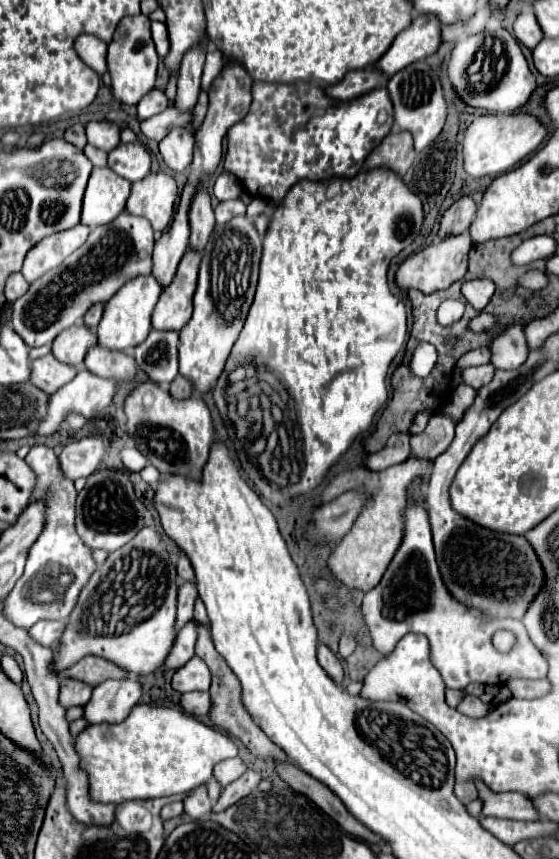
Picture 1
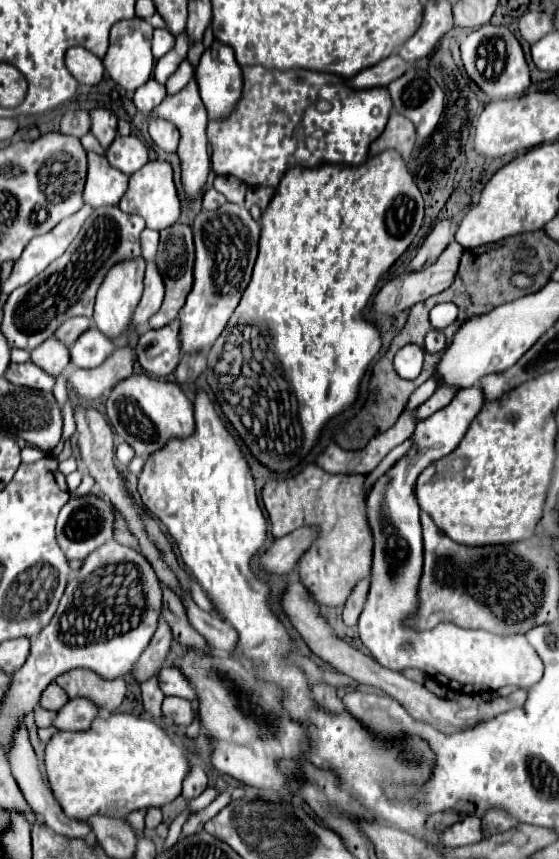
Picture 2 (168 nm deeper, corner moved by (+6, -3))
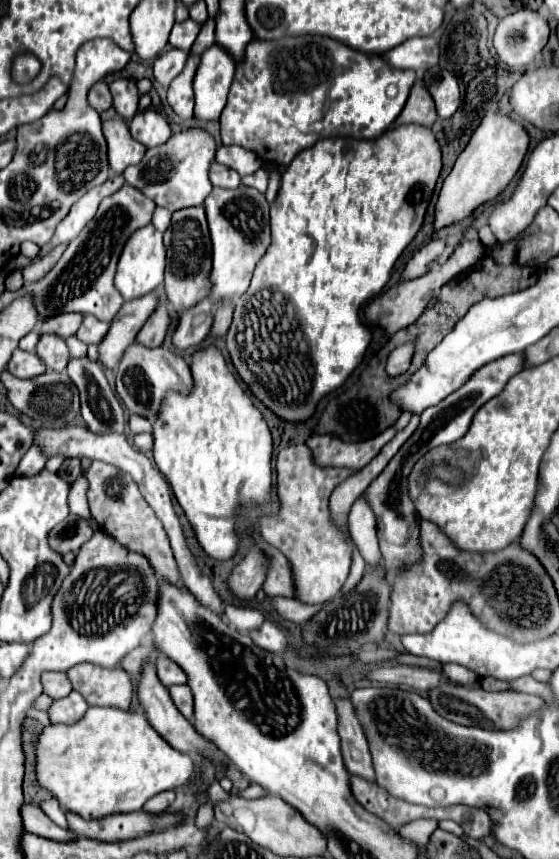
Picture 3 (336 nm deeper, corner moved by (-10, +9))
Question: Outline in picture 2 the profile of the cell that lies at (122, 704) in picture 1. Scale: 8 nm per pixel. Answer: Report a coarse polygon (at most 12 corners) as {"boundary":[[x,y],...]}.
{"boundary":[[70,699],[56,715],[60,731],[84,731],[102,713],[86,699]]}

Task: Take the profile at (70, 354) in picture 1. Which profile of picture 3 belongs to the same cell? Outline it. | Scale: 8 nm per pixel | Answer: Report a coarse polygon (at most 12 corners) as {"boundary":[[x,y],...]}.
{"boundary":[[44,333],[36,353],[52,371],[64,371],[70,359],[62,337]]}

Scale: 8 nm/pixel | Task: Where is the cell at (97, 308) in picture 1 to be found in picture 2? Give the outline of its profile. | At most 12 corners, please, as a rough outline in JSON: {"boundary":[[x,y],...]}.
{"boundary":[[72,317],[56,331],[64,345],[72,347],[92,327],[88,317]]}

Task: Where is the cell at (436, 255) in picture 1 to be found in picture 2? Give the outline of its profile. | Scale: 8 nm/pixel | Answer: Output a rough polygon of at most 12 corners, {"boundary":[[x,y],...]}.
{"boundary":[[452,241],[420,271],[388,281],[374,297],[382,313],[400,313],[448,289],[462,257]]}

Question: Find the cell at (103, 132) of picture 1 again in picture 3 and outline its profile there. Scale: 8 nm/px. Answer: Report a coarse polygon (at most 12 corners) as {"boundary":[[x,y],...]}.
{"boundary":[[136,79],[110,83],[116,113],[130,121],[138,111]]}

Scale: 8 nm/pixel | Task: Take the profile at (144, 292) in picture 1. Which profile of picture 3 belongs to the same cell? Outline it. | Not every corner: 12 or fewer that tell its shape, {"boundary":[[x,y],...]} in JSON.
{"boundary":[[150,223],[124,245],[116,289],[126,301],[164,281],[162,233]]}

